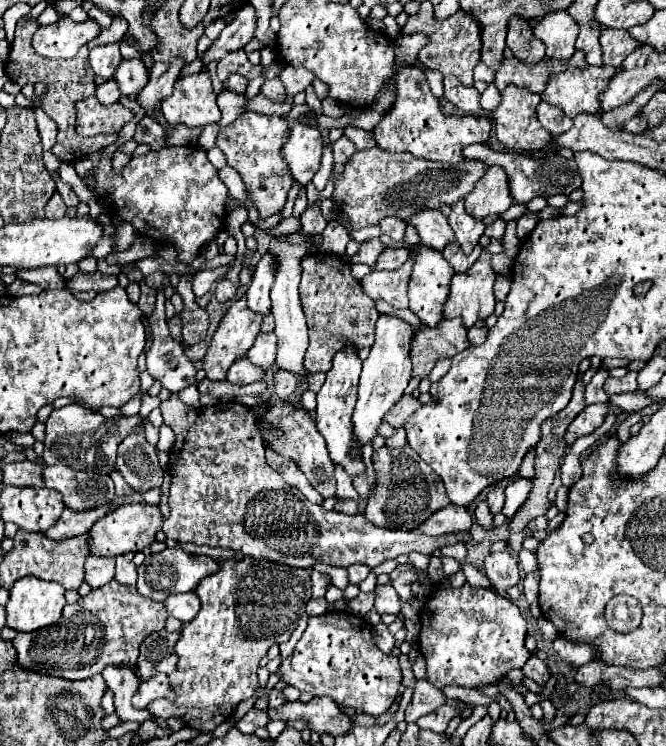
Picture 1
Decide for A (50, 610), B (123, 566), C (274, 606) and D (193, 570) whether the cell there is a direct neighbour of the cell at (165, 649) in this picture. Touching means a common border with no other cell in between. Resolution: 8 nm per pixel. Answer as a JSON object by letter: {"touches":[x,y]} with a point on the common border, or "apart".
{"A":"apart","B":"apart","C":{"touches":[175,653]},"D":"apart"}

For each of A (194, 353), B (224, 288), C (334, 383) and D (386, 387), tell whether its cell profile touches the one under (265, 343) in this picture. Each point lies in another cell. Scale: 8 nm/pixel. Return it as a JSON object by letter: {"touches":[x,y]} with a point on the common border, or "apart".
{"A":"apart","B":"apart","C":"apart","D":"apart"}

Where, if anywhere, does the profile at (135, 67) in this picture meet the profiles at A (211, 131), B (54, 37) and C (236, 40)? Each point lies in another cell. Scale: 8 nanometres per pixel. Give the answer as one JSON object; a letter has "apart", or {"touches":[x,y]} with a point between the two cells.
{"A":"apart","B":"apart","C":"apart"}

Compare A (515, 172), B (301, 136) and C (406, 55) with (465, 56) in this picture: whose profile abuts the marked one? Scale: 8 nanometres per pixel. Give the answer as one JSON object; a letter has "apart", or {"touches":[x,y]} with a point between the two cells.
{"A":"apart","B":"apart","C":{"touches":[426,37]}}

